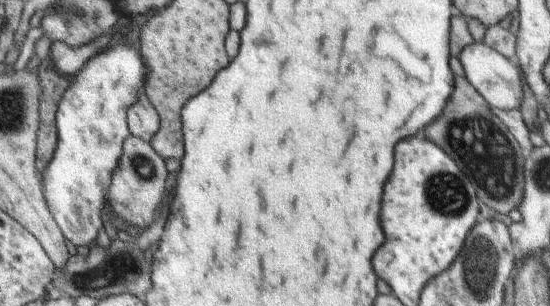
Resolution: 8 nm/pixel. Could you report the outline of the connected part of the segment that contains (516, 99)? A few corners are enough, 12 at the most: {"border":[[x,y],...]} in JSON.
{"border":[[481,41],[457,58],[490,107],[520,107],[519,68]]}

